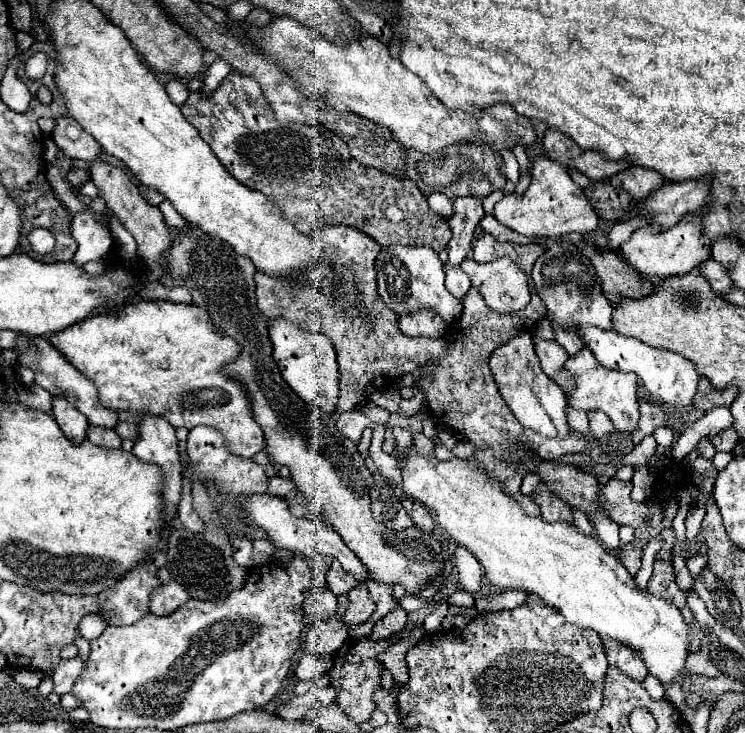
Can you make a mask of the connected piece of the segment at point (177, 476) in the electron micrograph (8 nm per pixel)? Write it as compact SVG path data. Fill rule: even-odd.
M149 412L141 414L139 416L139 436L135 440L133 454L143 462L155 462L163 468L163 476L165 476L165 488L163 488L165 514L169 516L169 520L173 520L177 516L177 504L179 504L179 498L181 498L181 460L179 460L179 452L177 452L175 428L161 416L155 416L155 414L149 414Z

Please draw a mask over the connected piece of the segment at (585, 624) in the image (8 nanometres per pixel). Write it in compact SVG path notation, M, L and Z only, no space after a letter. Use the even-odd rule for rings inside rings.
M413 446L407 448L405 452L399 452L399 450L395 448L393 454L395 454L397 458L399 458L399 456L401 456L401 458L407 456L407 460L401 464L401 476L403 476L403 490L405 490L405 494L411 496L411 498L415 498L415 500L419 500L419 502L423 502L429 510L435 512L439 526L441 526L459 546L465 546L469 552L473 552L475 558L483 564L485 576L489 578L491 584L495 584L495 586L499 586L499 588L505 588L505 590L525 590L525 592L533 592L533 594L537 594L547 606L557 608L557 610L565 616L565 622L575 624L575 626L581 626L581 628L591 628L591 630L595 630L595 632L599 632L599 634L605 634L605 636L609 636L609 638L613 638L613 640L619 640L621 644L625 644L625 646L629 646L631 650L635 650L637 656L641 656L641 660L645 662L649 674L655 676L655 678L659 678L661 684L685 684L685 682L687 682L687 676L691 676L691 672L685 668L687 656L691 654L691 650L689 650L689 648L691 648L691 640L689 640L689 628L691 628L691 624L685 622L685 618L681 616L681 612L679 612L679 608L677 608L675 604L671 604L671 602L667 602L667 600L663 600L663 598L651 596L647 590L641 590L641 588L635 584L635 578L633 578L633 576L627 572L627 568L623 566L623 562L621 562L619 558L611 556L611 554L607 552L607 548L599 544L597 538L585 536L585 534L581 534L575 526L567 526L567 524L563 524L563 522L549 524L549 522L545 522L545 520L541 520L541 518L525 516L525 512L521 510L519 502L517 502L513 496L509 496L497 482L489 482L487 474L475 468L475 460L473 460L473 458L469 458L469 460L457 460L457 458L455 458L455 460L449 460L449 462L439 462L437 458L423 458L421 454L415 452Z

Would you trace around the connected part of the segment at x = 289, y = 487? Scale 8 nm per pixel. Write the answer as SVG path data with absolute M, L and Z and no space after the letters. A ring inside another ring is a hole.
M275 476L275 478L269 480L269 494L271 496L287 498L293 492L297 492L297 486L295 486L295 482L291 478L279 478L279 476Z

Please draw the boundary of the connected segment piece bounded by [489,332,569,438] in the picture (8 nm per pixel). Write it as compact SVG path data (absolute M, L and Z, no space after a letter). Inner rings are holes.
M521 332L509 342L497 346L493 350L491 360L489 360L491 372L495 376L495 382L499 386L501 396L505 398L507 406L515 414L515 418L531 430L537 430L541 436L567 436L569 426L565 420L565 410L567 410L567 398L563 390L547 378L547 374L539 366L539 358L535 354L535 344L533 336L529 332Z

